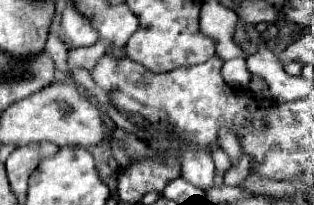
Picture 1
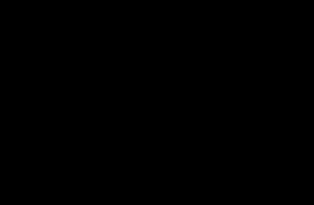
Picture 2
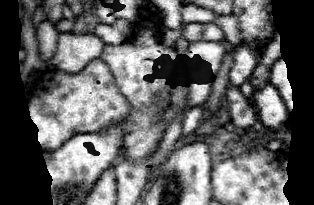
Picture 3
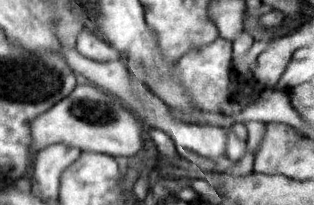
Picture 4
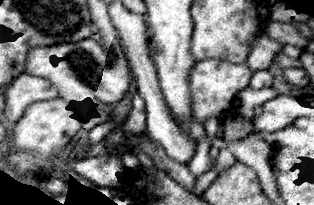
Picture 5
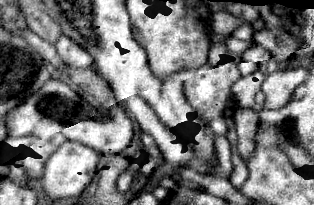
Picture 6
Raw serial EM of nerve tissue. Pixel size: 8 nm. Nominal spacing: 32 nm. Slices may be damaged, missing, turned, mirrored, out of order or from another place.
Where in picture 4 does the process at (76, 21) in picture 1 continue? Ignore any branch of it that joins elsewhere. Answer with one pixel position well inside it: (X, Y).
(92, 48)

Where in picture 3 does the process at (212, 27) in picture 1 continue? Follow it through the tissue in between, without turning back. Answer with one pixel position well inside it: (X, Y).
(74, 51)

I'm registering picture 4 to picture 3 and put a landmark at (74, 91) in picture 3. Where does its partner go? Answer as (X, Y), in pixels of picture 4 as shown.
(188, 10)

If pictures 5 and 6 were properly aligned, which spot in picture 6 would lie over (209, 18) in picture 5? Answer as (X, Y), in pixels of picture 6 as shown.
(155, 39)

